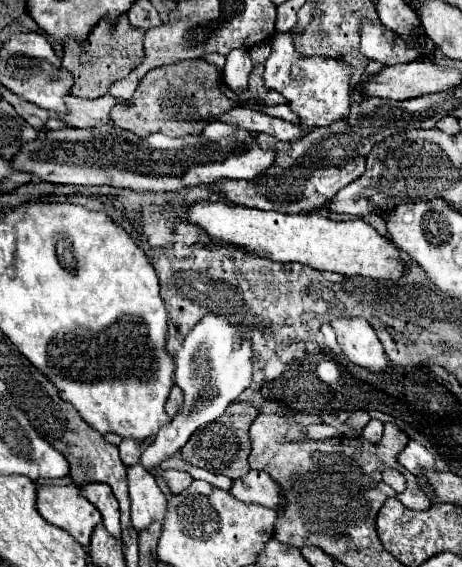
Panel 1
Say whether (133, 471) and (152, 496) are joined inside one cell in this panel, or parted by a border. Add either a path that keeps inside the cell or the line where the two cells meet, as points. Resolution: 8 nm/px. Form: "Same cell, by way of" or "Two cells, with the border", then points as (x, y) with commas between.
Same cell, by way of (142, 486)

